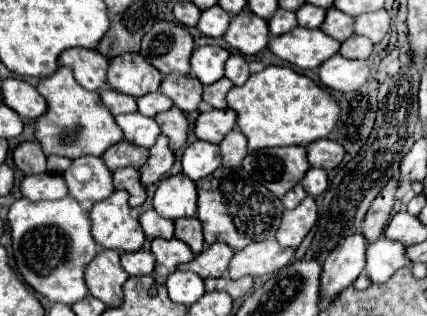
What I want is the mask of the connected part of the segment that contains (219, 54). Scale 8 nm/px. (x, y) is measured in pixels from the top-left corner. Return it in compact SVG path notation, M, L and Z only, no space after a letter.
M204 45L196 47L192 53L192 73L202 81L202 85L216 83L224 77L224 61L230 53L218 45Z

